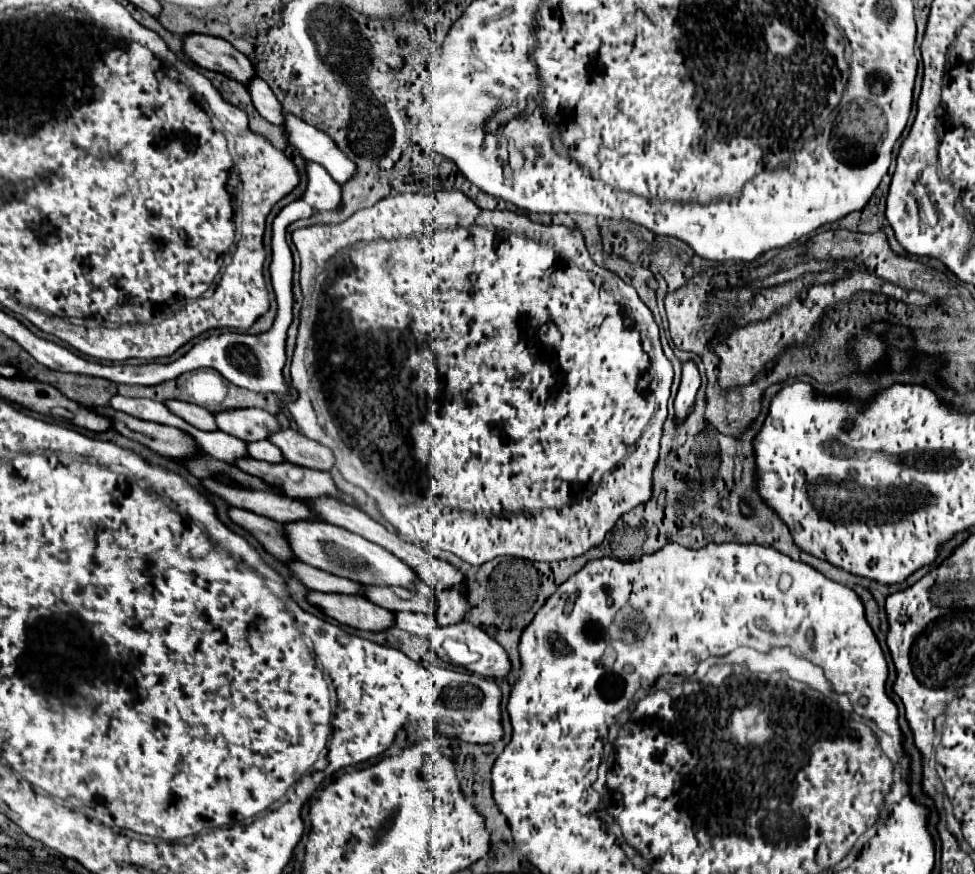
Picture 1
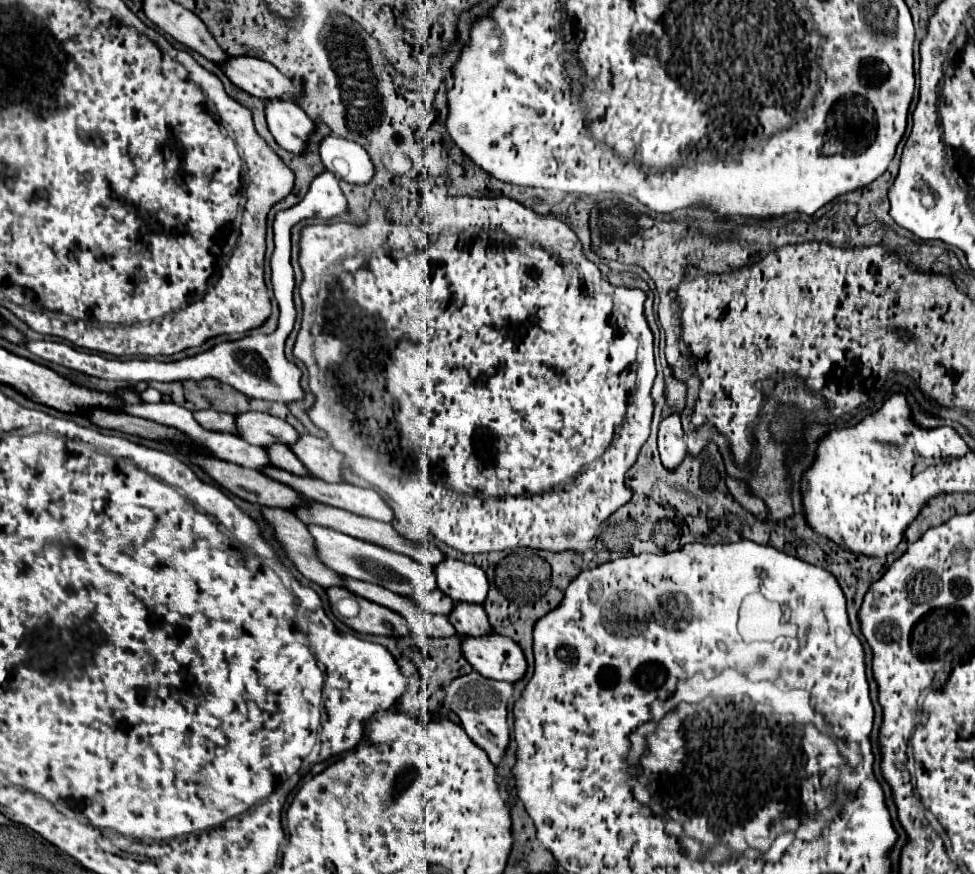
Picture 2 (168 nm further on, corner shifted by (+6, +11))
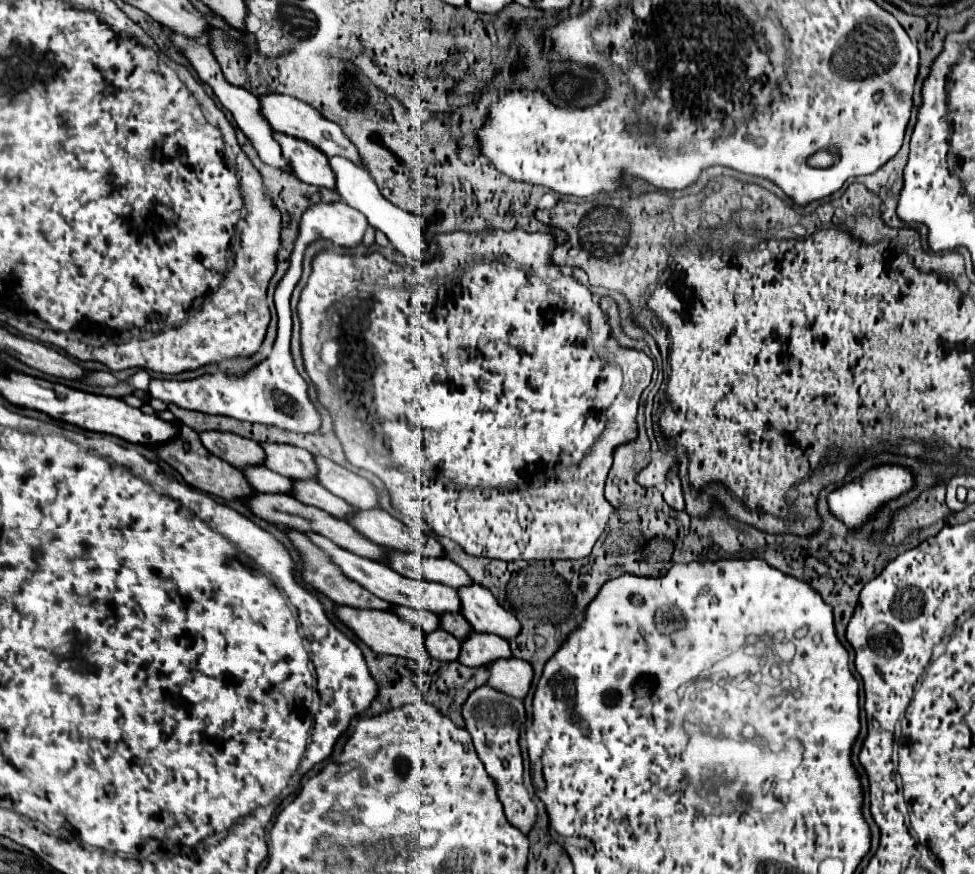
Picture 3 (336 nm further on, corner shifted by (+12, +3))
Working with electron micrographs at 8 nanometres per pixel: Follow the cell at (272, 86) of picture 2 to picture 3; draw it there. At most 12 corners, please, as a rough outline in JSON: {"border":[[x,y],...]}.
{"border":[[262,96],[276,132],[362,164],[344,132],[292,96]]}

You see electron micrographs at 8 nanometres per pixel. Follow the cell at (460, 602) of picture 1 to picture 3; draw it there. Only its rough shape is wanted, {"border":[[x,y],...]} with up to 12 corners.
{"border":[[472,632],[462,640],[460,662],[480,668],[510,658],[500,636]]}

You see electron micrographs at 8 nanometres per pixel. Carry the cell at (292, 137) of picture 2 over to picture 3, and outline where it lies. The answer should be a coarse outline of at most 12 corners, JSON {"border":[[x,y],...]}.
{"border":[[274,132],[294,174],[336,190],[328,158],[304,140]]}

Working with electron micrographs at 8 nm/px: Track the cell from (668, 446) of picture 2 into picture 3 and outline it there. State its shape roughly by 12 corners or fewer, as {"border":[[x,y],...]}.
{"border":[[676,468],[668,474],[664,500],[684,510],[684,496]]}

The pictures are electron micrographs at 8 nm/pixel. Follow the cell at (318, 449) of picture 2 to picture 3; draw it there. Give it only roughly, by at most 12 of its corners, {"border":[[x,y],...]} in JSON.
{"border":[[316,456],[318,480],[358,510],[380,508],[366,478]]}

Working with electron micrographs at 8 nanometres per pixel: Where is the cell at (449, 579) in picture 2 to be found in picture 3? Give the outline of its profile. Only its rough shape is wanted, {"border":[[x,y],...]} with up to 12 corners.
{"border":[[480,584],[458,588],[474,632],[514,640],[520,622]]}

